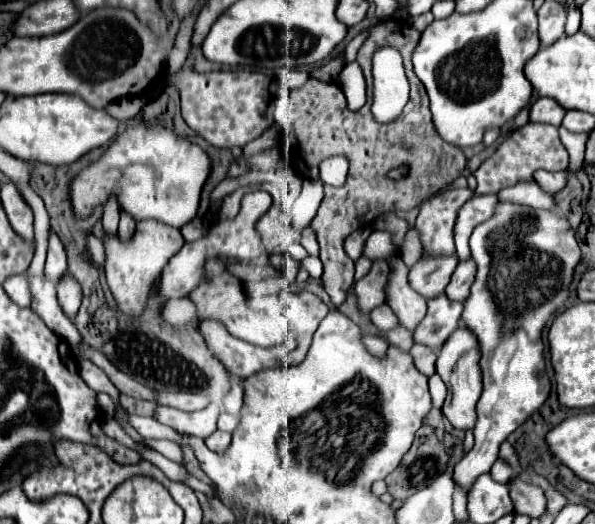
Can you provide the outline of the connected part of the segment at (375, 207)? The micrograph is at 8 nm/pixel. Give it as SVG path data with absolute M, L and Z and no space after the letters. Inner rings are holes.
M387 17L381 19L375 27L371 27L367 39L363 41L357 63L363 69L367 81L367 103L359 111L349 111L345 103L345 95L335 83L323 83L317 79L309 79L301 89L291 93L295 113L293 123L289 125L291 133L295 133L299 141L299 151L303 159L301 175L307 179L319 179L319 165L323 159L333 155L343 155L349 161L349 175L343 187L325 187L325 197L321 207L311 221L311 229L317 233L317 241L321 247L321 261L323 261L323 287L329 293L335 307L343 305L347 299L347 289L353 285L355 263L345 253L345 239L367 225L373 225L379 215L383 213L397 213L397 211L411 211L413 207L421 205L423 201L437 195L441 189L449 187L457 177L463 175L467 159L463 151L455 145L445 143L431 121L429 111L429 97L425 93L423 83L417 79L411 63L411 55L419 45L421 33L403 19ZM391 45L399 49L405 63L405 73L411 85L411 99L403 109L403 115L395 123L379 125L371 115L371 55L383 47ZM399 165L409 167L409 175L401 181L393 181L387 173Z

